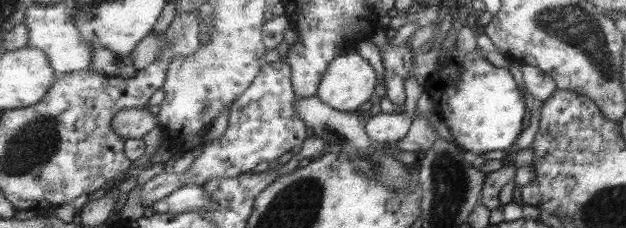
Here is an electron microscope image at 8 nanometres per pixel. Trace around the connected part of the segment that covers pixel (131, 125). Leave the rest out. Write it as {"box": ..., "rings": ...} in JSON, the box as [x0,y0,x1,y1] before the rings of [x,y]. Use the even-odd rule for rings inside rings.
{"box":[111,108,159,139],"rings":[[[143,108],[120,110],[111,124],[116,134],[128,139],[142,139],[150,130],[159,126],[157,116],[149,114]]]}

